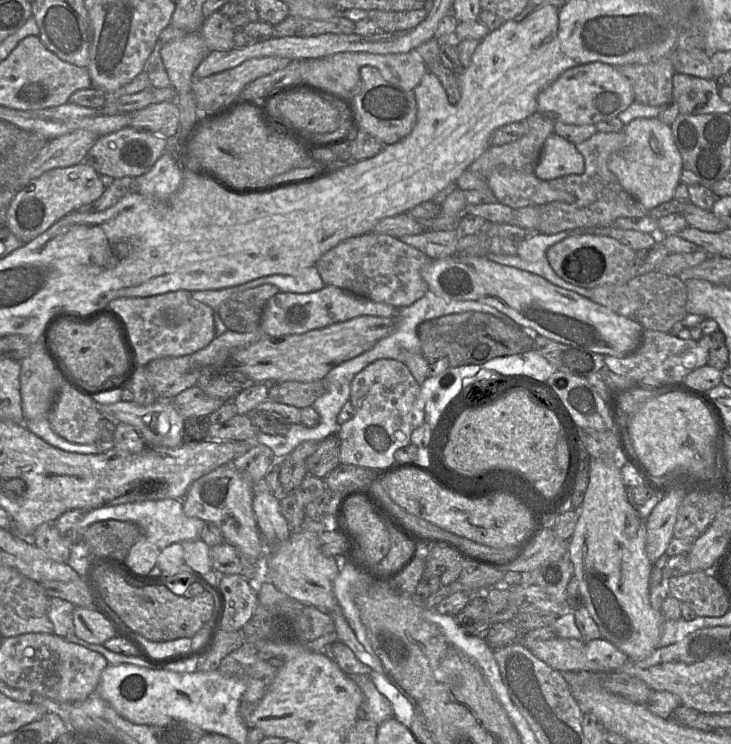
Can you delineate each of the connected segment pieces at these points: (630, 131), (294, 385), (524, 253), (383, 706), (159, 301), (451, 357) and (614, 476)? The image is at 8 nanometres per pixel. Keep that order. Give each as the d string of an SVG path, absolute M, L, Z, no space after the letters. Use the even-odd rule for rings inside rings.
M636 118L625 125L623 132L623 147L609 158L609 170L615 174L622 187L648 210L672 200L680 183L683 164L673 140L671 126L658 118Z
M325 378L312 382L283 381L270 383L268 399L277 403L304 408L312 406L314 401L326 390Z
M565 230L555 234L543 234L529 232L528 236L519 242L516 255L494 254L489 252L486 257L489 260L524 270L548 280L552 284L566 290L590 297L590 289L579 287L559 277L550 266L546 251L553 244L565 239L570 234L581 234L588 230Z
M347 674L360 688L363 700L357 710L357 719L369 720L380 725L393 717L393 710L388 699L376 688L369 675Z
M186 290L148 297L120 297L110 301L107 307L126 323L138 366L147 366L150 361L157 358L191 355L206 347L217 336L214 322L215 311L195 300L193 294Z
M478 311L452 313L426 319L417 326L417 334L421 344L421 354L429 364L446 357L450 367L482 365L497 357L522 354L531 350L534 343L533 334L518 330L492 314Z
M591 457L590 480L574 534L569 540L568 552L583 605L597 624L602 638L611 642L630 659L642 660L656 649L665 620L662 611L654 609L650 603L649 578L653 564L645 550L646 523L630 504L626 488L621 470L613 463L613 459Z

